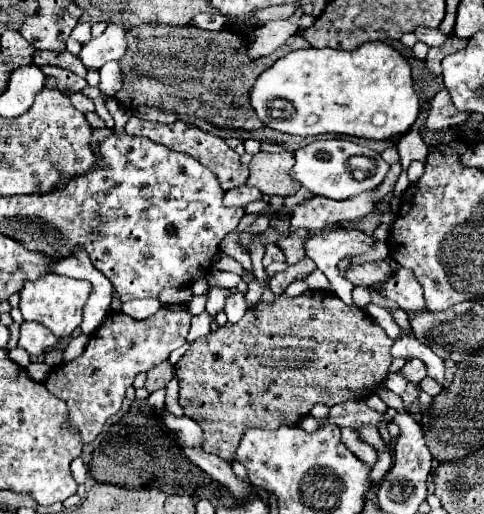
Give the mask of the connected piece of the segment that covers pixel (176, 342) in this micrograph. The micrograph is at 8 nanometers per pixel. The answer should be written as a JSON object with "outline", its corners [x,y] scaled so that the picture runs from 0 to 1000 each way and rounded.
{"outline":[[[331,597],[326,609],[306,621],[273,621],[252,605],[227,609],[186,652],[165,695],[103,718],[91,749],[107,768],[136,780],[140,827],[161,839],[174,866],[190,862],[211,839],[219,815],[252,792],[256,765],[273,749],[277,733],[335,706],[360,679],[384,667],[380,656],[393,640],[393,621],[393,601],[360,605],[347,597]]]}

